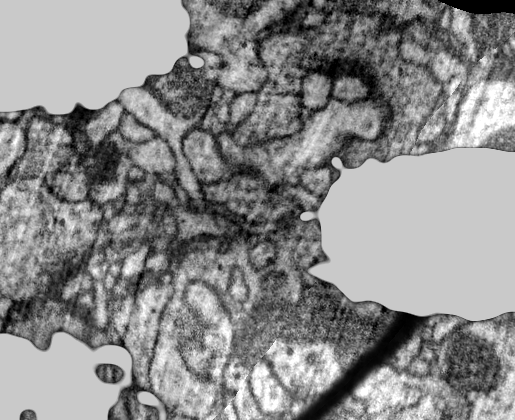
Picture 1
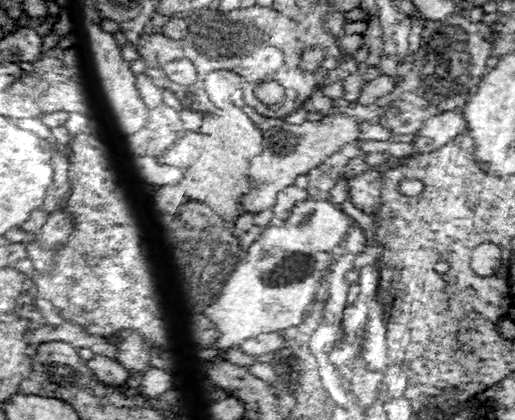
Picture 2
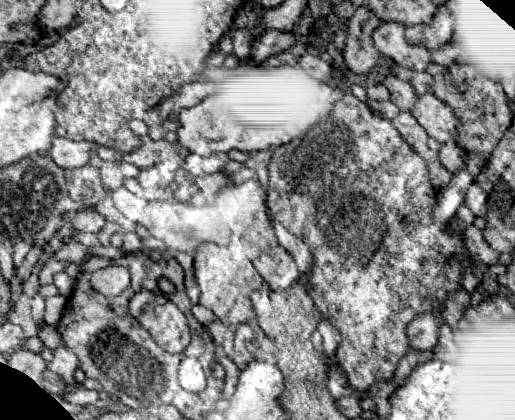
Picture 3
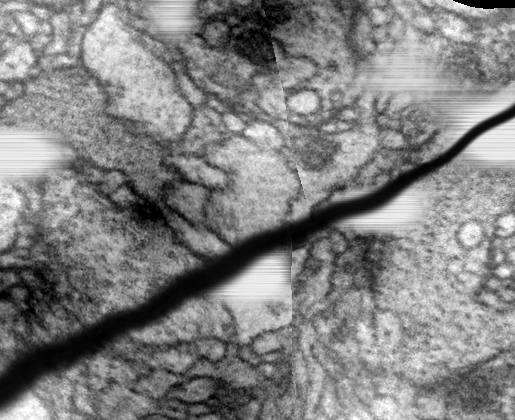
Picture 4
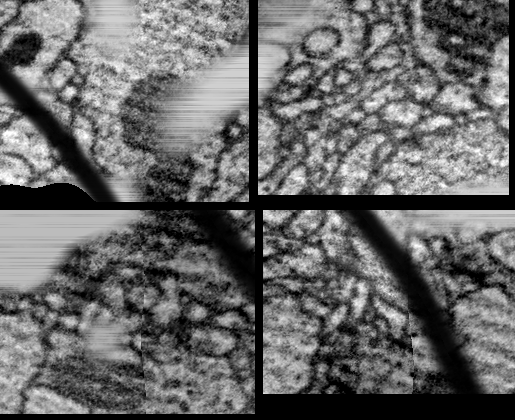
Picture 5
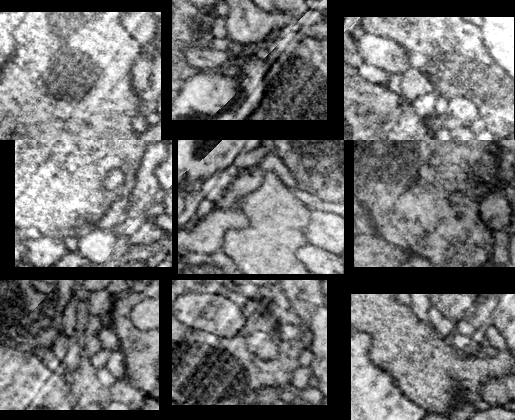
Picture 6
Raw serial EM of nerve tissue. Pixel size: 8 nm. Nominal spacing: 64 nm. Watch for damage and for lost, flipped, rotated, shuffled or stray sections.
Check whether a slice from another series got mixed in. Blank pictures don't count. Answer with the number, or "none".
1

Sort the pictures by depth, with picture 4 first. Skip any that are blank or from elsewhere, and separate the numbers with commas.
4, 2, 3, 6, 5

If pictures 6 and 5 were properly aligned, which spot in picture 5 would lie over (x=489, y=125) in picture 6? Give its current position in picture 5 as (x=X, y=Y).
(x=68, y=339)

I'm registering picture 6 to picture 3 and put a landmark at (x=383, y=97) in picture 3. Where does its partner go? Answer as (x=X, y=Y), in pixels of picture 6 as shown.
(x=321, y=22)

